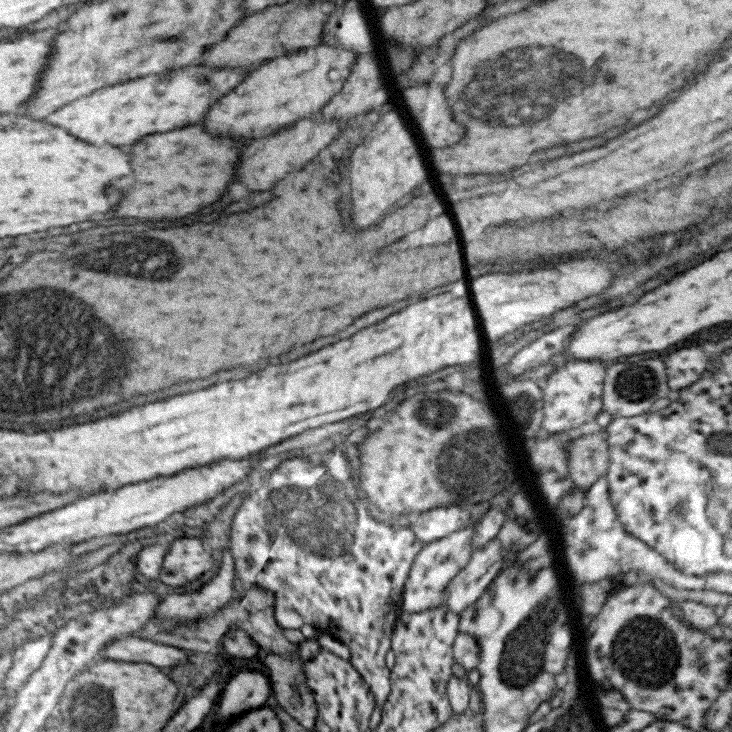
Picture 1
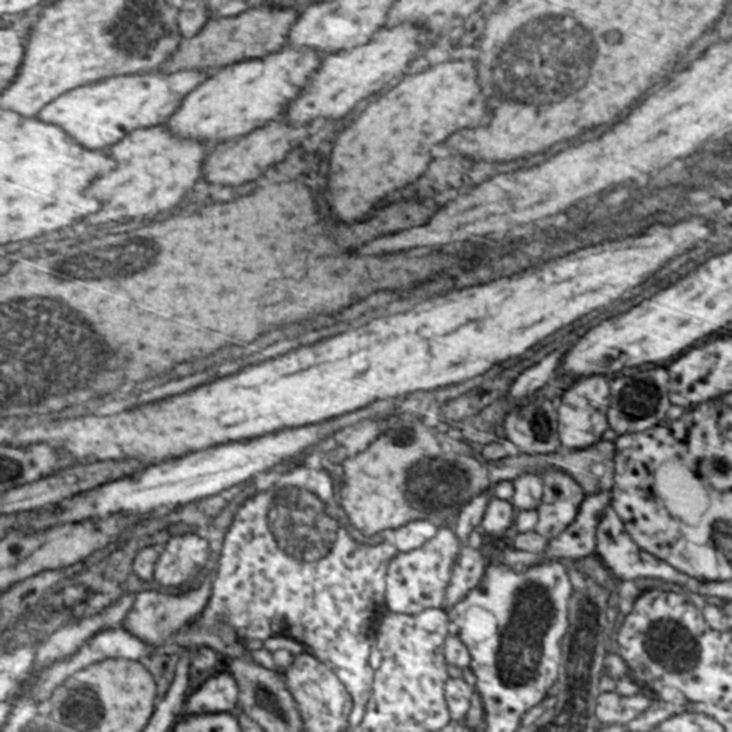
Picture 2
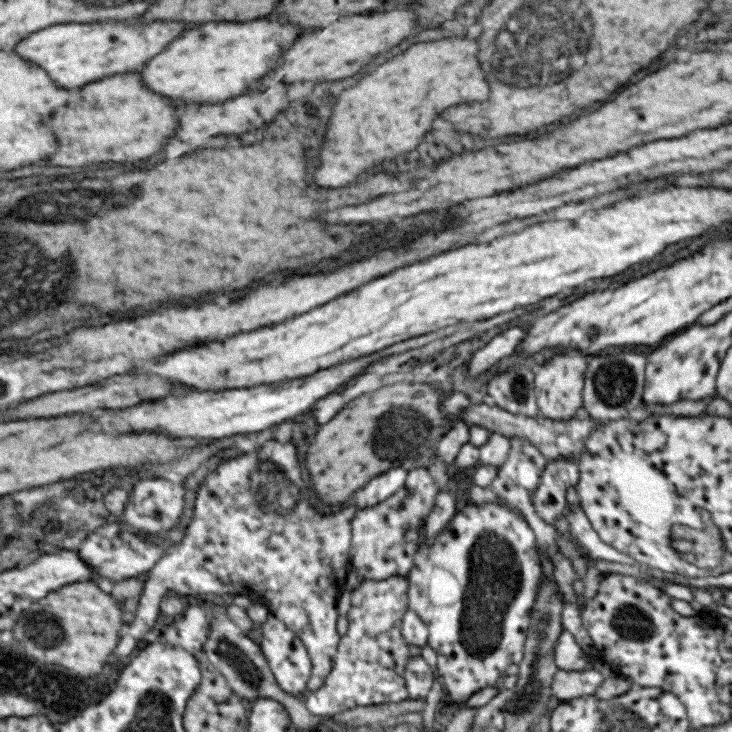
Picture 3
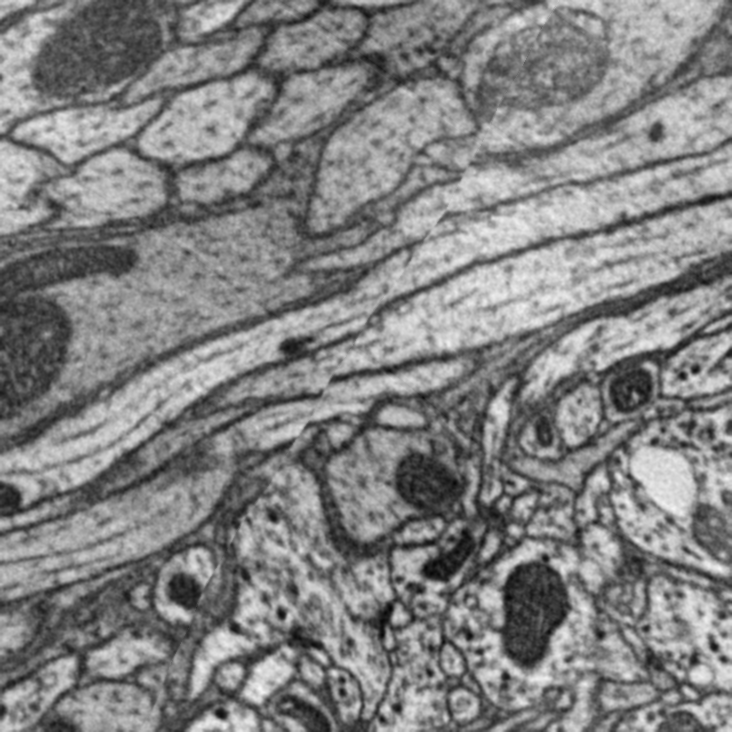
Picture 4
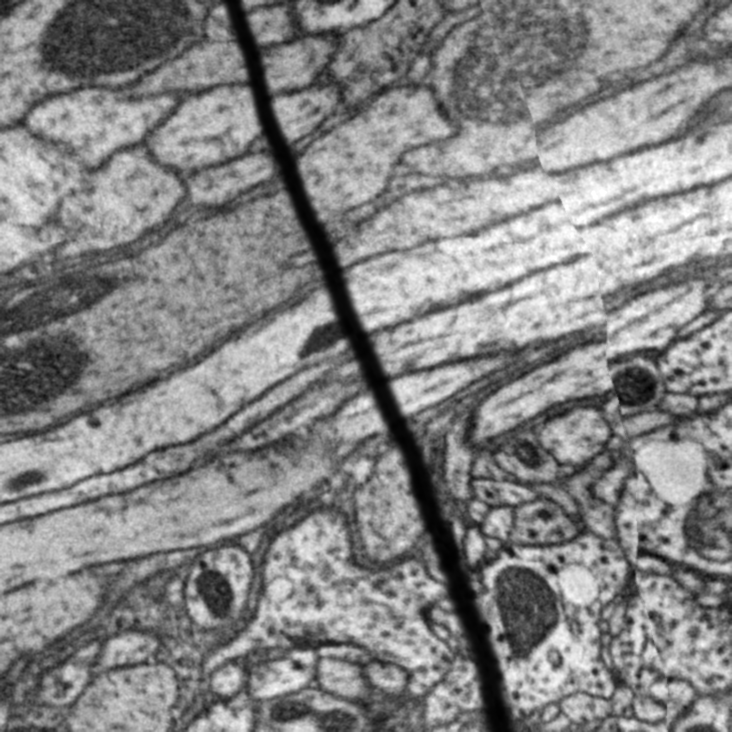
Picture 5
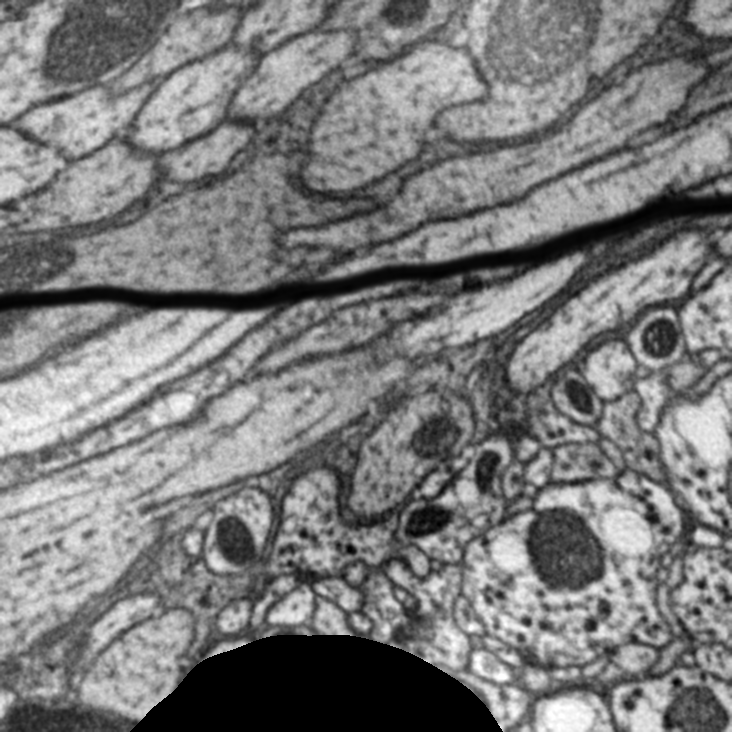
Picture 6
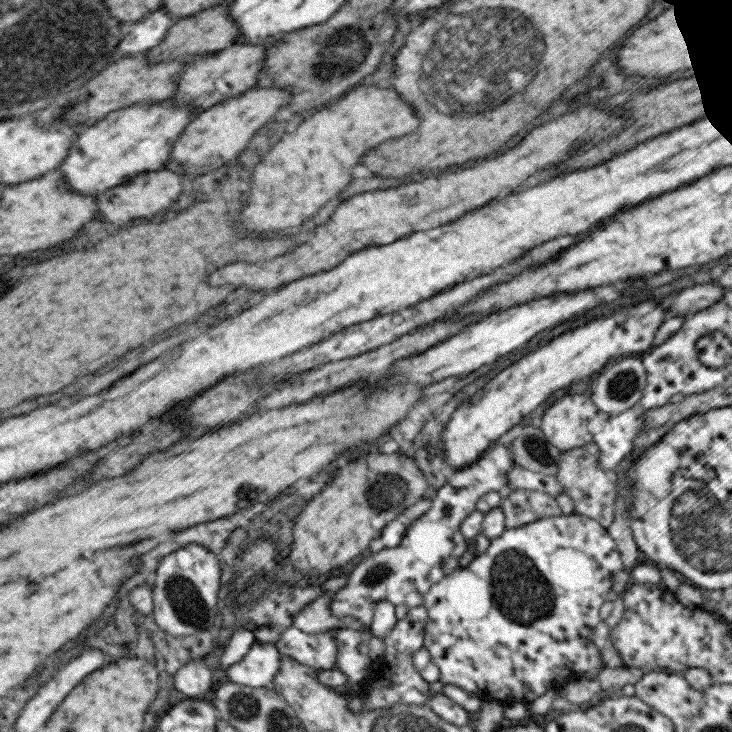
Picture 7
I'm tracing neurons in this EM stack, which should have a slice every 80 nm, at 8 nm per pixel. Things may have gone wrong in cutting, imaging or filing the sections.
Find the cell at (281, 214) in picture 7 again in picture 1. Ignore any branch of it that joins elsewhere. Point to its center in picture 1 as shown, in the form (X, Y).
(403, 151)

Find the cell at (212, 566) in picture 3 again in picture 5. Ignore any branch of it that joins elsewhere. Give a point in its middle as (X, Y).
(315, 597)

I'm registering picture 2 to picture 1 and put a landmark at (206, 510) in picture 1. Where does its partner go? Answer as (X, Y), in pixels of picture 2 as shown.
(206, 502)

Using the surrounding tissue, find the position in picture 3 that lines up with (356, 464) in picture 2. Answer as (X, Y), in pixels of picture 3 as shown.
(330, 423)

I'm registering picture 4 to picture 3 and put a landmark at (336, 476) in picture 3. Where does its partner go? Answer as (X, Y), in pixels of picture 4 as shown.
(367, 503)

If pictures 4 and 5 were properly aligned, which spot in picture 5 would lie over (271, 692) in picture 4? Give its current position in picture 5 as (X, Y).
(268, 695)

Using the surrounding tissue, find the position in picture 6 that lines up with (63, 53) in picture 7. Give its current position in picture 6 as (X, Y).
(118, 27)

